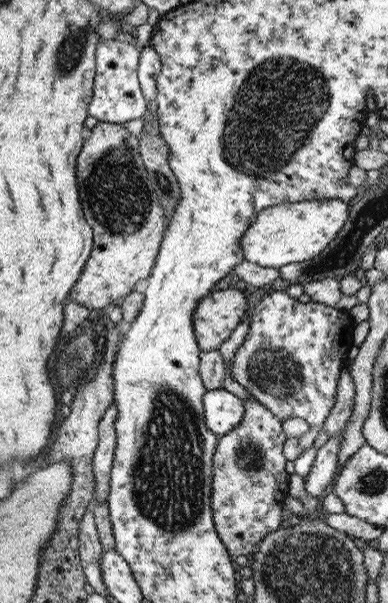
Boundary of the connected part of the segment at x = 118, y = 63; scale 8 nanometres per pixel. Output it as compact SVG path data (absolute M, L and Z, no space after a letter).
M101 39L95 52L97 74L93 84L93 98L89 102L89 115L98 121L124 124L131 119L139 119L147 111L147 98L143 95L138 80L139 49L131 42Z

